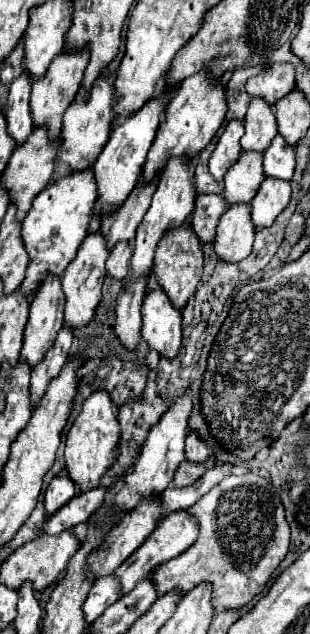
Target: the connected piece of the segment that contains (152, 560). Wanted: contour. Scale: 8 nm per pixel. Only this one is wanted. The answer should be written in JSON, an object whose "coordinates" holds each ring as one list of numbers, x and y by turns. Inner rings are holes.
{"coordinates":[[174,512,174,514,166,516,156,526,156,530,150,534,150,538,146,538,146,542,126,562,122,562,122,566,118,566,118,570,114,572,114,576,122,588,122,594,128,594,142,578,148,578,148,574,154,568,158,568,162,562,168,562,170,558,176,558,178,554,188,550,196,542,196,536,198,536,198,526,186,512]]}

